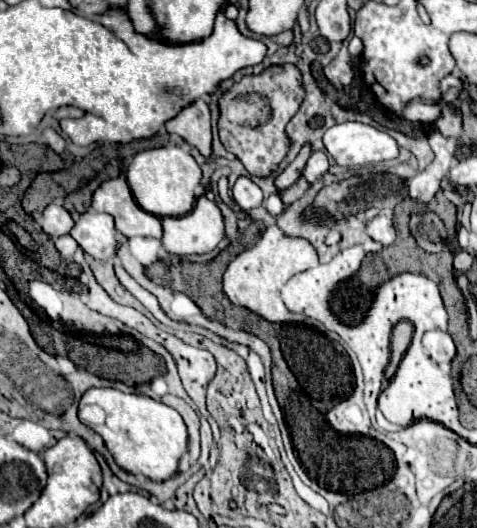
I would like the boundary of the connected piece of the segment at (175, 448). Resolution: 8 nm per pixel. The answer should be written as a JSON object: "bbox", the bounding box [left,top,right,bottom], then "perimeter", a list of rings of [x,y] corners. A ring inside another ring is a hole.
{"bbox":[79,388,189,482],"perimeter":[[[91,388],[81,398],[79,418],[105,440],[107,450],[125,472],[143,474],[153,482],[165,482],[179,472],[179,460],[187,452],[189,434],[181,414],[171,406],[143,394],[125,394],[115,388]],[[89,408],[105,412],[103,424],[95,424],[97,420],[87,416]]]}

